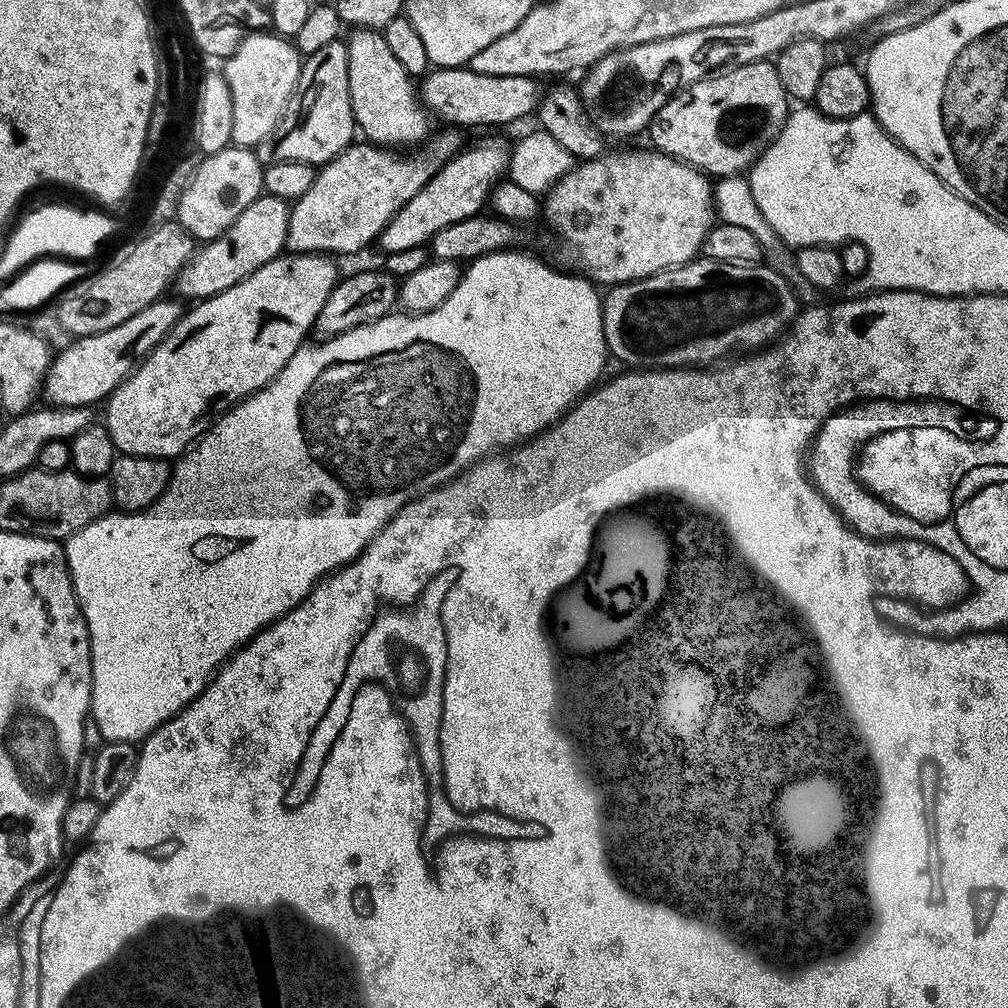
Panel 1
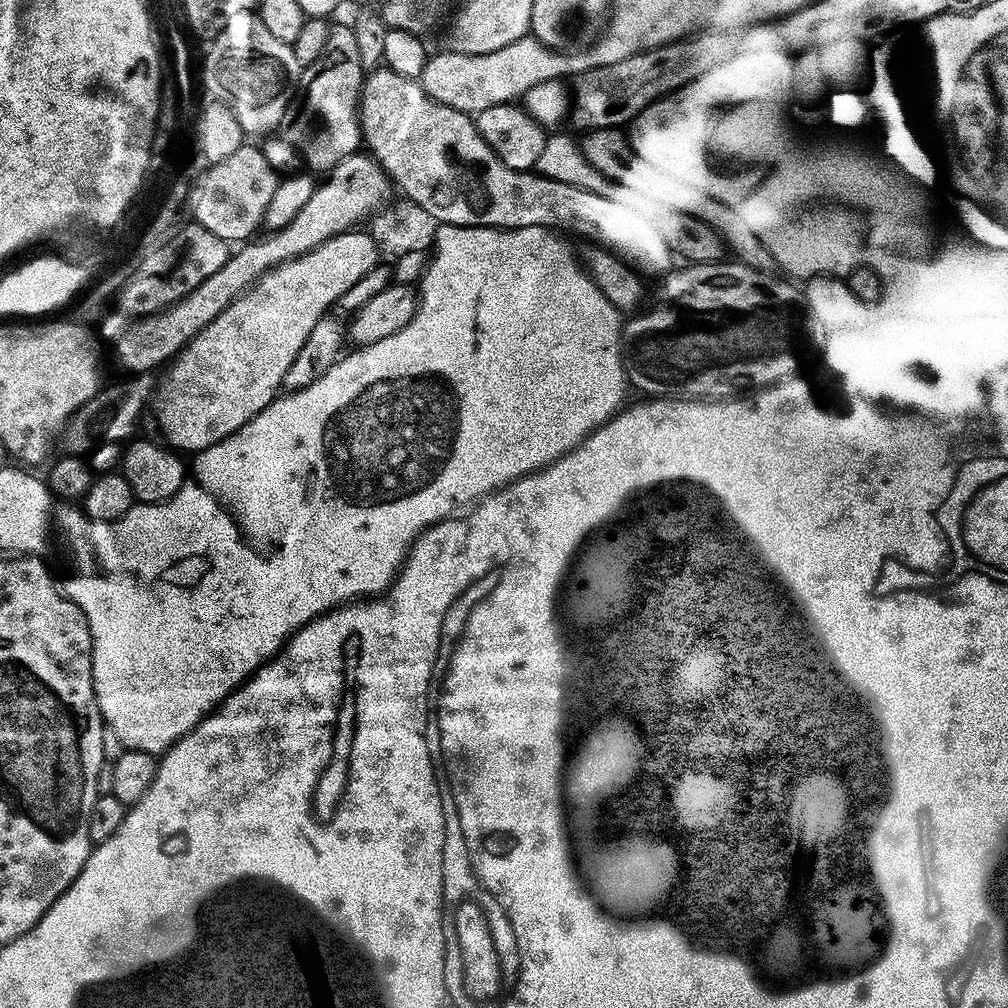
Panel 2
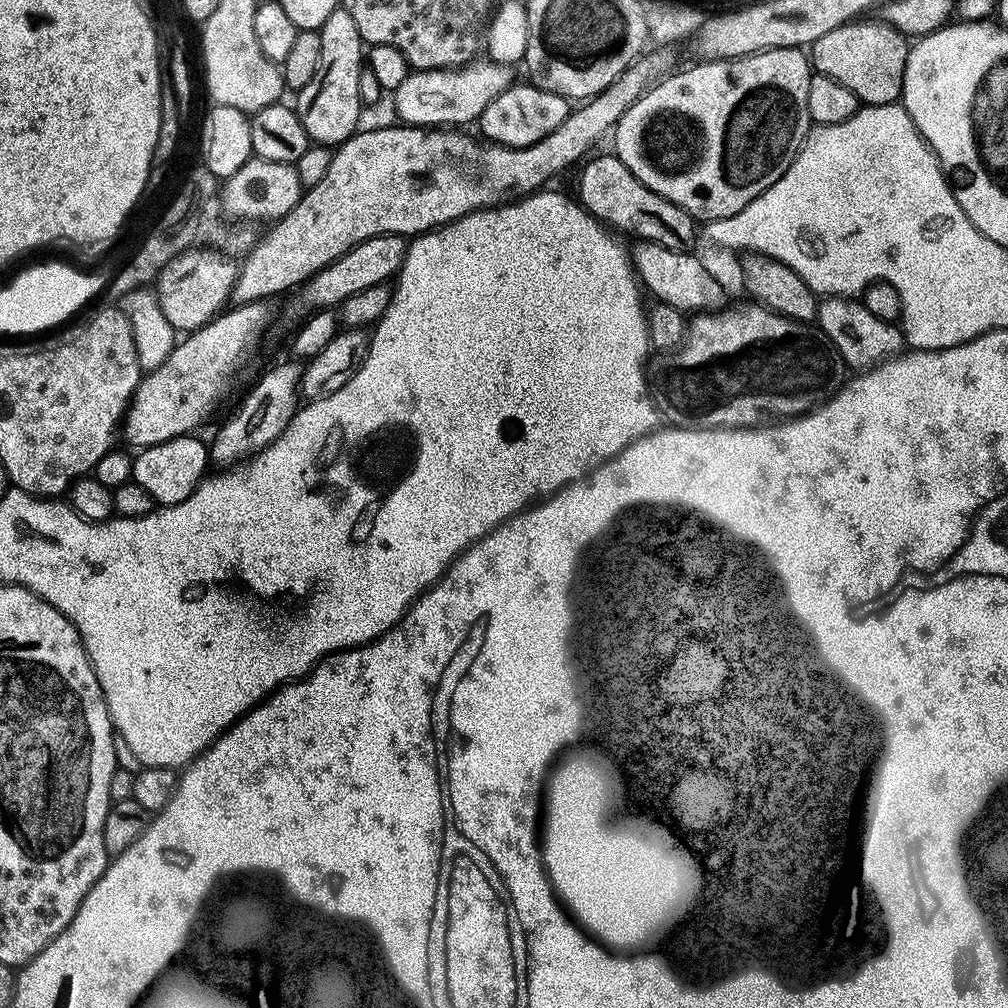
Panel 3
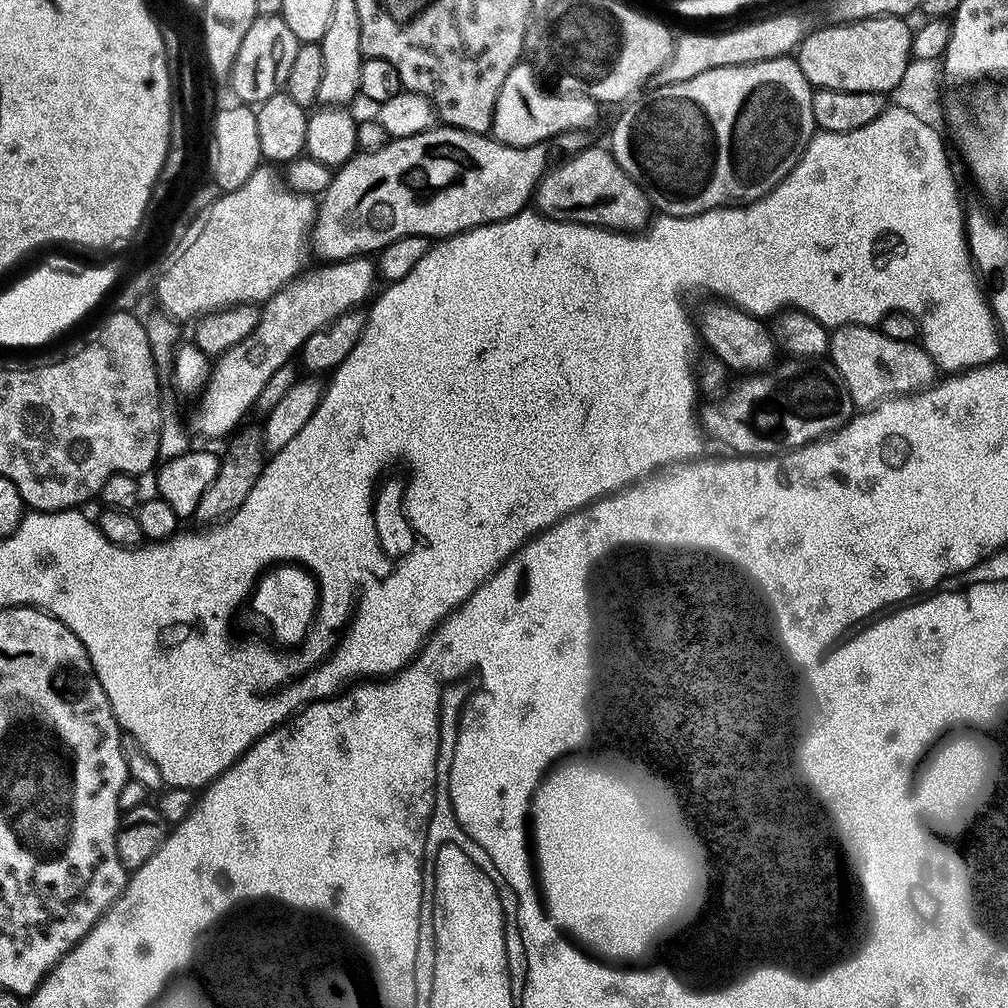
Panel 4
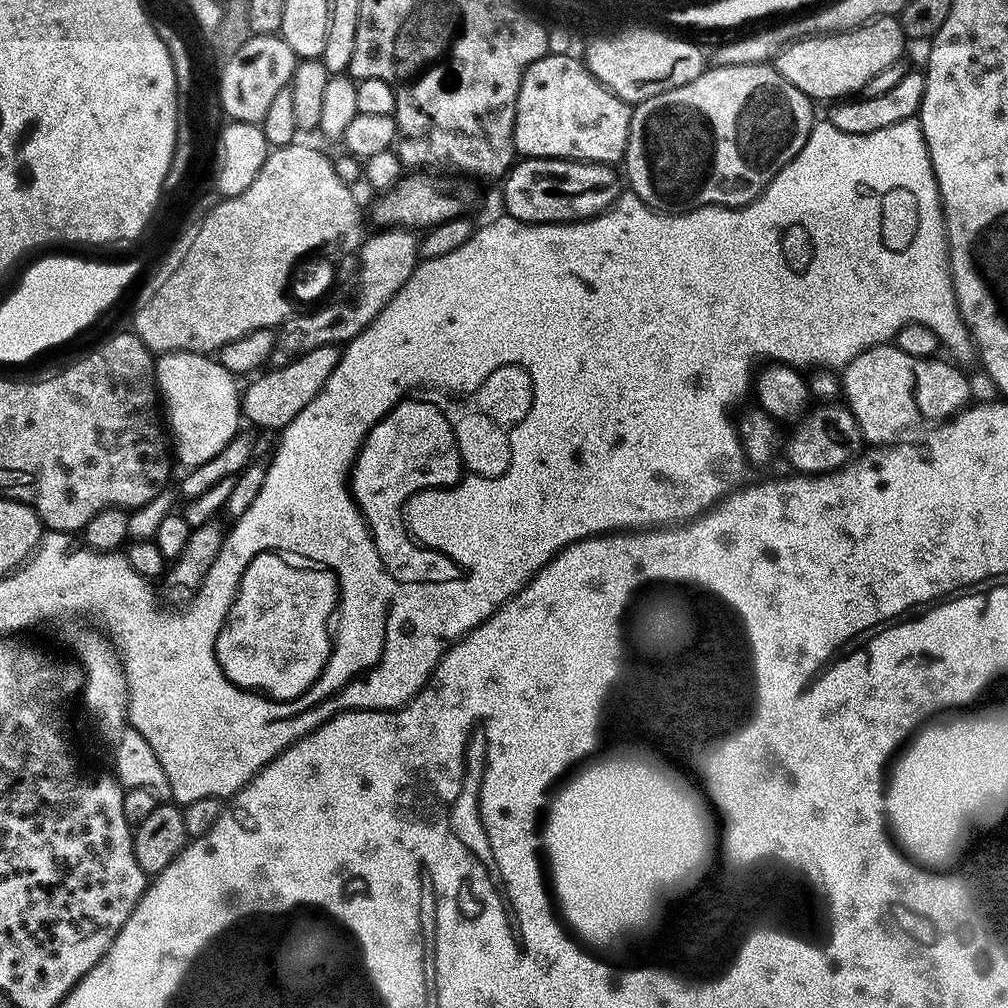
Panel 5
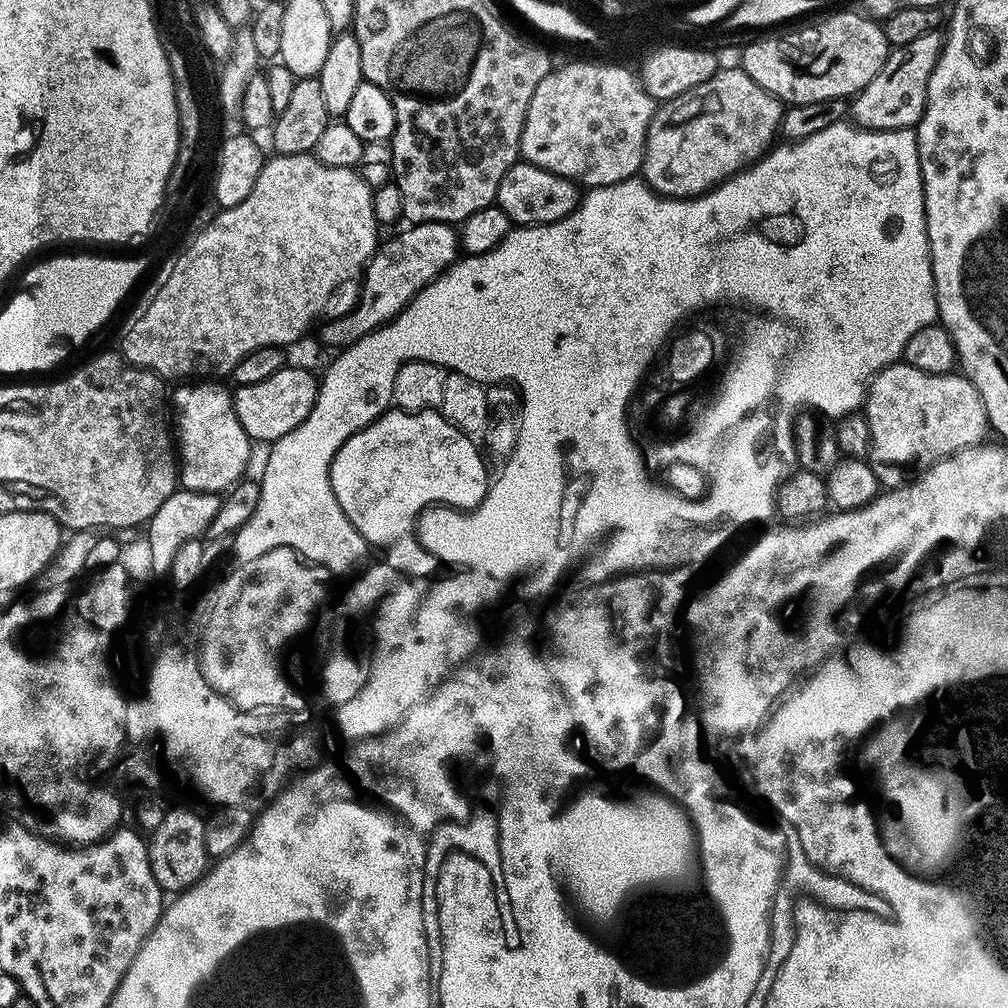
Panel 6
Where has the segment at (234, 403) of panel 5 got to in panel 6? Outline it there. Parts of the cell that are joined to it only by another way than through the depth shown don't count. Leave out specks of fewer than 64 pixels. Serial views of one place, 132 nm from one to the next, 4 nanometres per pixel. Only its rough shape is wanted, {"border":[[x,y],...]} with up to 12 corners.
{"border":[[220,382],[176,392],[178,484],[223,493],[253,441]]}

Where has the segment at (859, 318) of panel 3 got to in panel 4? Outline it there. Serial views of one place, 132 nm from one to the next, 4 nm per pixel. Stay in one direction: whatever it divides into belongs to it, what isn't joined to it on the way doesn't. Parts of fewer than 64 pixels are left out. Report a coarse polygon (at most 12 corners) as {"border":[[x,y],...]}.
{"border":[[847,324],[831,367],[853,405],[918,392],[938,376],[919,343]]}

